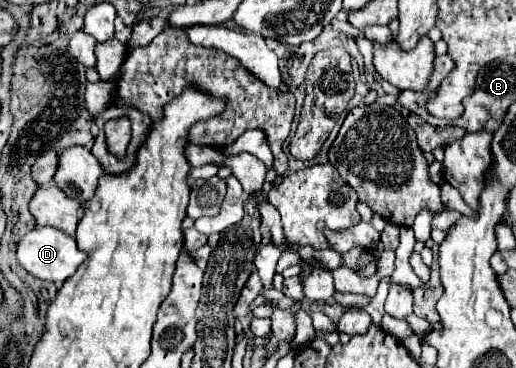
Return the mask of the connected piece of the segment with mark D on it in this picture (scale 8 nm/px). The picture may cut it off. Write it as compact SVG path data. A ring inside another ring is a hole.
M36 227L20 239L18 249L16 249L16 259L36 279L52 281L52 283L64 283L70 275L76 273L76 267L86 259L86 253L76 249L74 237L64 235L62 231L58 231L54 227Z

